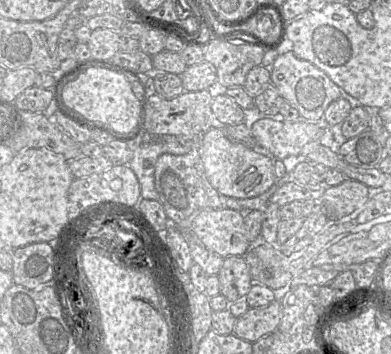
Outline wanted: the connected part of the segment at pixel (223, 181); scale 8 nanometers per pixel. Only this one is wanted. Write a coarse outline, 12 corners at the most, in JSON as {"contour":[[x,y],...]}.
{"contour":[[216,125],[199,155],[220,194],[254,198],[276,183],[275,159]]}

